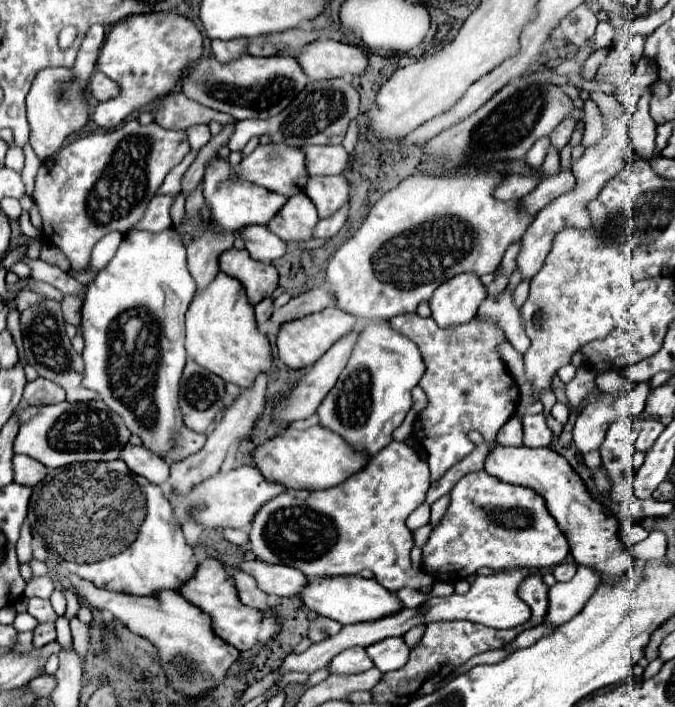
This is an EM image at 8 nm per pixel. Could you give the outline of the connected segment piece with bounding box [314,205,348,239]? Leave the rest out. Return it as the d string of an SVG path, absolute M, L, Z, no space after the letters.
M348 205L342 207L340 211L336 211L332 217L320 219L316 229L314 229L314 239L332 239L342 229L346 215L348 215Z

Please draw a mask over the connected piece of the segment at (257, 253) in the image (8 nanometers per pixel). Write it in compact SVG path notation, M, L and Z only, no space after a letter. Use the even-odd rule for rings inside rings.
M250 225L248 229L240 229L240 233L234 233L234 237L242 237L250 257L262 263L272 263L286 253L286 243L270 233L264 225Z

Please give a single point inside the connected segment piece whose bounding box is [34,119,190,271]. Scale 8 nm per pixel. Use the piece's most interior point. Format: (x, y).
(99, 183)

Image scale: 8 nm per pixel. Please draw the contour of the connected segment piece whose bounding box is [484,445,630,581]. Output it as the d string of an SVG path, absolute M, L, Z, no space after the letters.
M492 445L486 461L484 471L492 477L498 477L506 483L516 483L534 489L538 495L546 499L546 507L550 515L556 519L560 531L570 543L570 553L578 565L588 565L602 575L602 581L620 579L630 569L630 555L620 541L618 535L618 519L612 515L608 507L598 503L588 489L584 487L582 479L570 467L570 463L552 451L546 449L530 449L530 447L502 447Z

